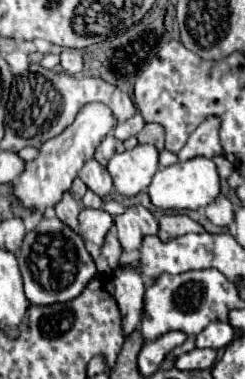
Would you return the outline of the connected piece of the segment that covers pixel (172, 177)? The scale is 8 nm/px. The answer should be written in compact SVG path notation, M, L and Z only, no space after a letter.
M194 157L164 167L154 175L148 187L148 195L152 203L160 209L200 209L210 205L218 197L218 193L220 193L220 177L214 161L208 157Z

